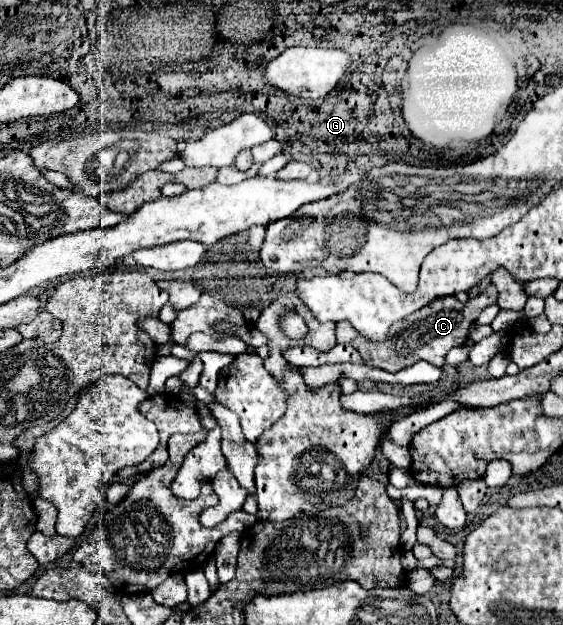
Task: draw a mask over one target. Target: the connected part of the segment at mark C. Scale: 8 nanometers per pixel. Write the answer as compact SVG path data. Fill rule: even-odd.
M491 283L483 293L479 293L477 297L469 299L467 303L461 303L457 301L455 297L443 297L443 299L435 299L433 303L429 303L427 307L415 311L413 315L409 315L407 319L395 323L391 327L391 335L387 335L387 339L383 343L371 343L367 339L363 339L353 327L351 323L347 321L341 321L337 323L337 343L347 343L347 345L353 345L363 361L369 365L369 367L379 367L379 369L385 369L385 371L399 371L399 369L405 369L421 359L425 359L427 363L431 365L437 365L441 367L445 363L445 355L451 347L457 347L461 343L467 341L467 335L469 335L469 329L471 325L475 323L475 319L479 317L479 313L491 305L491 303L497 303L497 287Z

